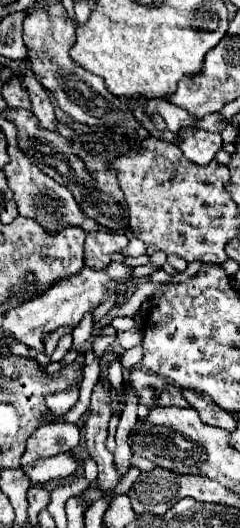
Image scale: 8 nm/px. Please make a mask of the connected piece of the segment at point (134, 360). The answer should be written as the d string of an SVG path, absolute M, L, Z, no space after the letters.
M140 345L128 349L128 351L122 355L120 363L122 363L122 371L124 371L124 381L126 381L126 383L128 383L128 371L130 371L134 365L138 365L140 359L142 359L142 347L140 347Z

